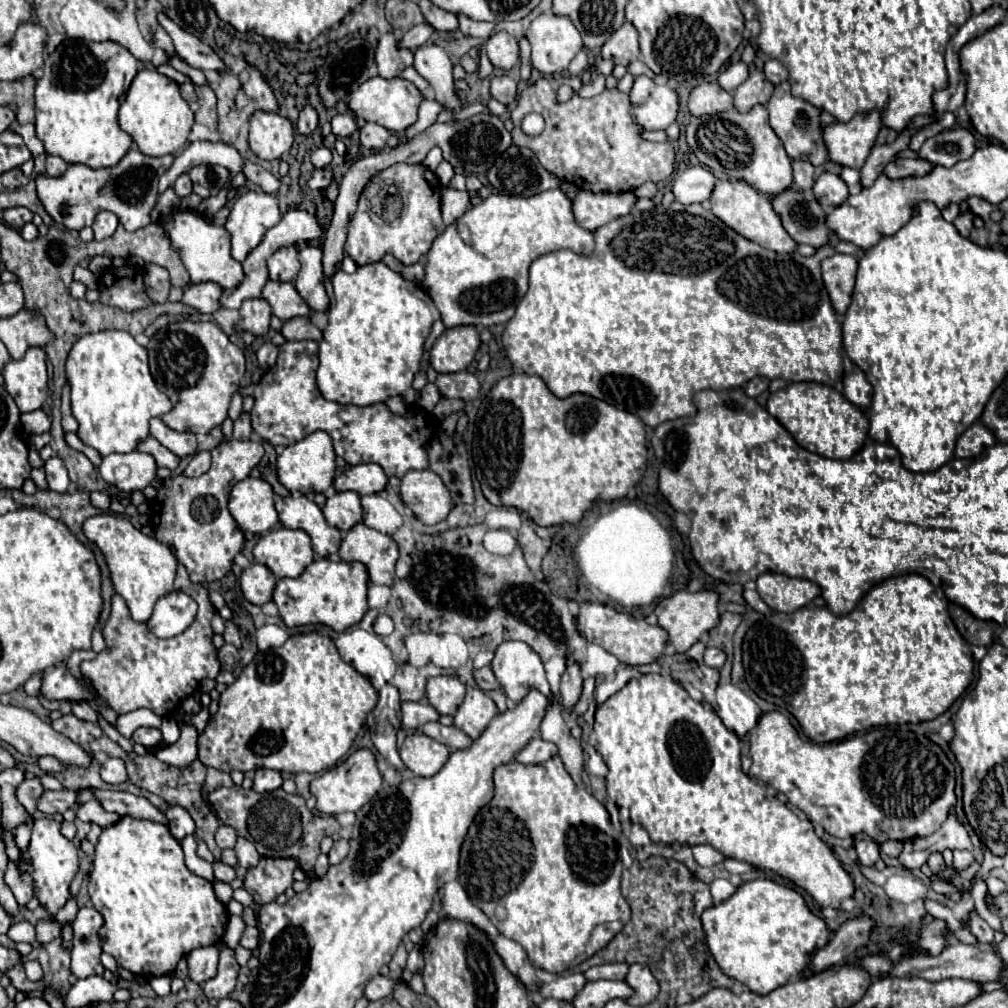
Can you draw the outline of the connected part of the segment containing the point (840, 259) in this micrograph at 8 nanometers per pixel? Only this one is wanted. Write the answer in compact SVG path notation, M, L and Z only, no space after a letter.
M833 254L821 262L821 270L831 304L841 318L847 306L851 304L857 274L857 258L849 254Z

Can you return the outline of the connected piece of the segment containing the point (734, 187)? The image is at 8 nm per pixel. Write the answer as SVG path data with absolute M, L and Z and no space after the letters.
M717 180L711 192L711 212L737 234L757 242L763 248L775 252L793 252L797 248L797 242L785 232L779 216L773 212L771 198L767 194L759 196L759 192L743 180Z

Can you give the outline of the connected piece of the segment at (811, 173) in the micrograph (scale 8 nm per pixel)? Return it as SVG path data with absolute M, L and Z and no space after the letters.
M791 160L791 164L793 164L795 184L803 190L811 190L815 182L815 166L809 164L809 160Z

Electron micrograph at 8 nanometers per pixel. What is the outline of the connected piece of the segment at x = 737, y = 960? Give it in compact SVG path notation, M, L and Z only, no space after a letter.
M765 878L741 884L729 900L707 908L701 922L705 942L719 968L761 996L789 980L797 980L813 952L829 940L825 922L809 912L799 892Z

